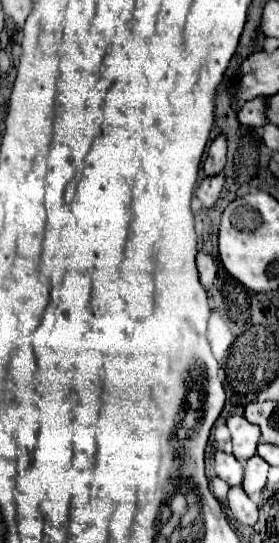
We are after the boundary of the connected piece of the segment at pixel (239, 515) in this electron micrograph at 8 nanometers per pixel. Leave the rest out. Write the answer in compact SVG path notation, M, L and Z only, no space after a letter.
M231 487L229 489L229 509L233 517L243 525L255 525L257 523L257 505L249 499L249 495L243 491L243 487Z

